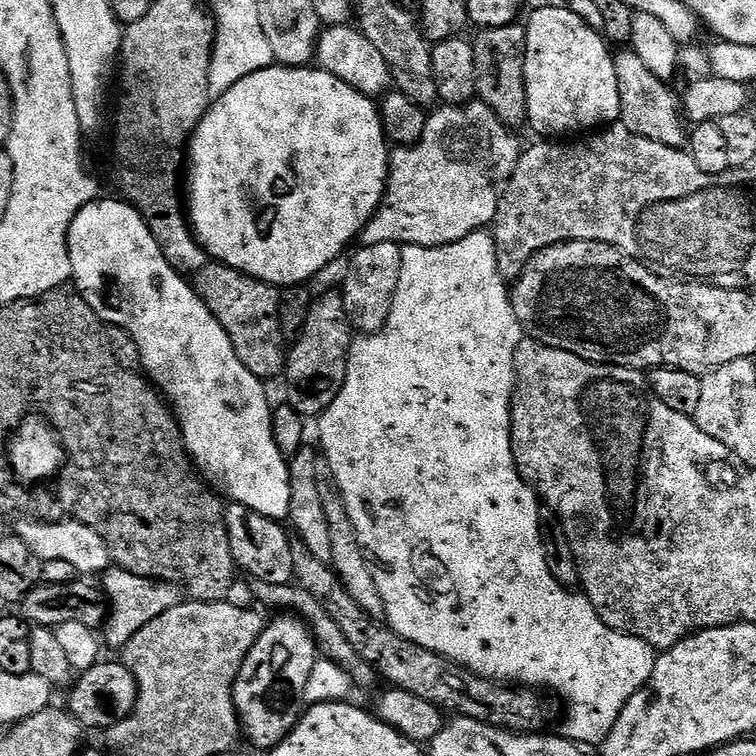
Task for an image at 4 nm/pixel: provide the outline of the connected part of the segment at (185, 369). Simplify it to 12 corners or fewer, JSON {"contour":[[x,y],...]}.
{"contour":[[123,198],[82,206],[71,283],[136,343],[199,475],[277,522],[265,381]]}

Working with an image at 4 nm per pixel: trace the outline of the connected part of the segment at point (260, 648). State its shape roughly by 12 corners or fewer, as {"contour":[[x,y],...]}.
{"contour":[[295,615],[269,623],[232,683],[243,739],[276,748],[318,653]]}

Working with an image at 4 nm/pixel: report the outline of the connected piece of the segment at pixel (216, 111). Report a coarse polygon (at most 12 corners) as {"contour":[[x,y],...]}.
{"contour":[[263,68],[209,103],[186,215],[304,286],[388,184],[373,97]]}

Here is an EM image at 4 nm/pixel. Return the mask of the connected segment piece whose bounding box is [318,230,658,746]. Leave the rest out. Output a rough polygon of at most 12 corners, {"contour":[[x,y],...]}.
{"contour":[[481,230],[403,245],[318,448],[387,627],[600,746],[658,652],[546,570]]}

